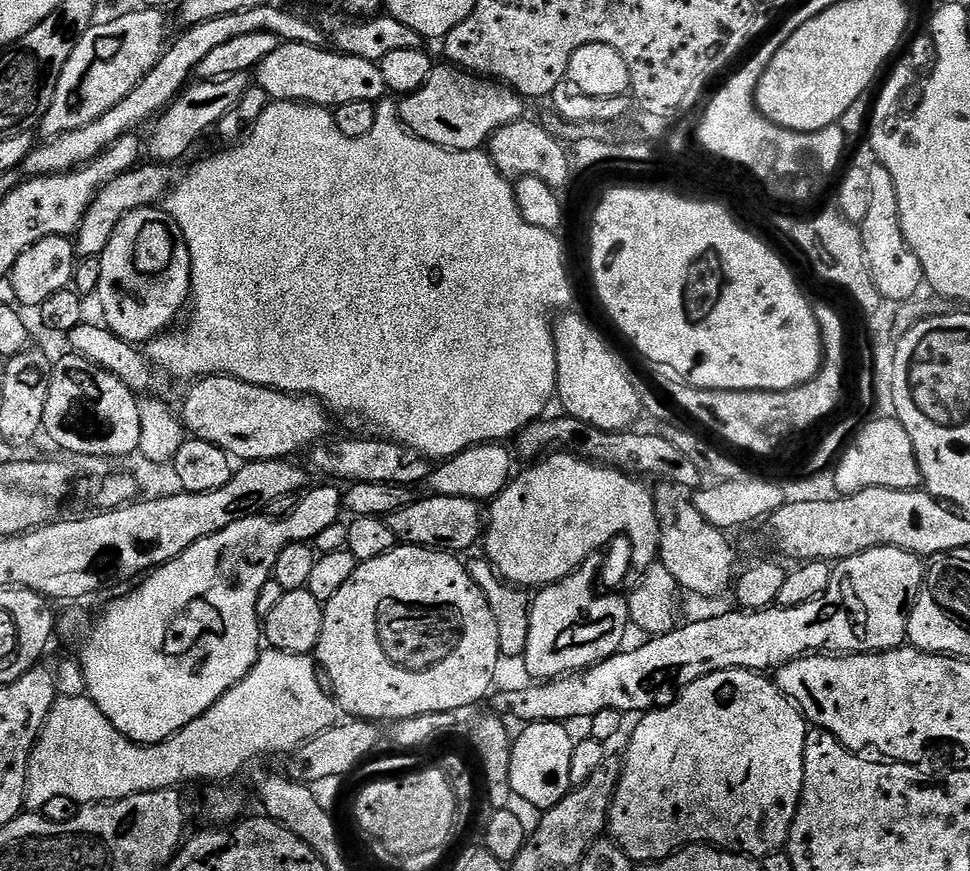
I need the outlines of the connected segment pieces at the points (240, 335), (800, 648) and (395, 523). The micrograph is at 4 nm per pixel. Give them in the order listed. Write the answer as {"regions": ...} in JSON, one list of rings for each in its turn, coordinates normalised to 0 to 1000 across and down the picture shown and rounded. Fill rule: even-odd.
{"regions":[[[[397,113],[388,119],[388,134],[386,135],[386,149],[377,154],[377,158],[357,158],[353,149],[348,149],[348,140],[345,132],[339,125],[330,124],[327,119],[307,119],[304,115],[287,115],[277,117],[270,126],[270,131],[259,142],[258,150],[242,168],[235,168],[232,175],[202,188],[195,195],[194,202],[180,208],[179,215],[171,226],[171,241],[177,247],[177,254],[190,266],[190,277],[196,287],[196,301],[198,302],[198,339],[196,341],[196,358],[198,364],[194,373],[187,381],[182,379],[166,383],[152,396],[151,408],[162,424],[174,427],[186,436],[201,437],[212,432],[240,432],[249,439],[265,441],[271,445],[281,445],[288,450],[300,450],[306,455],[320,455],[330,460],[339,474],[351,478],[360,478],[363,482],[372,482],[379,491],[385,491],[385,497],[399,503],[405,510],[415,510],[424,514],[426,520],[440,526],[445,530],[457,530],[465,524],[471,524],[476,517],[487,514],[491,510],[523,506],[523,501],[531,502],[540,495],[544,487],[558,481],[565,468],[565,463],[573,455],[573,431],[575,429],[575,416],[573,414],[573,398],[571,397],[571,372],[569,358],[576,359],[585,355],[590,344],[590,321],[586,318],[586,299],[581,295],[581,280],[574,268],[555,264],[555,259],[546,259],[542,250],[534,241],[532,222],[529,212],[509,191],[507,180],[502,173],[490,175],[465,175],[451,165],[439,163],[422,152],[421,146],[412,137],[412,125],[409,116]]],[[[898,629],[865,644],[858,652],[858,662],[852,677],[841,689],[822,698],[797,696],[788,698],[785,703],[758,700],[759,703],[746,703],[743,707],[730,707],[727,712],[715,713],[714,716],[702,715],[692,726],[666,734],[668,736],[661,744],[636,749],[634,753],[625,755],[620,762],[613,762],[601,774],[587,774],[564,783],[544,783],[541,790],[528,790],[525,794],[512,793],[506,800],[506,816],[520,824],[532,821],[534,825],[540,827],[536,829],[541,832],[558,831],[560,827],[587,829],[586,827],[594,827],[597,822],[608,824],[626,813],[644,820],[663,820],[685,813],[697,803],[702,792],[744,769],[771,767],[774,772],[788,774],[834,750],[915,749],[920,744],[929,743],[936,734],[936,705],[953,672],[954,656],[954,644],[940,634],[929,629]],[[870,707],[882,720],[882,730],[870,730]]],[[[442,568],[441,574],[426,573],[425,577],[398,595],[402,608],[412,625],[426,625],[432,629],[447,629],[451,634],[478,636],[497,620],[497,583],[485,572],[460,572]]]]}

